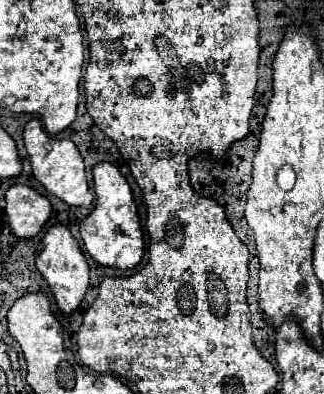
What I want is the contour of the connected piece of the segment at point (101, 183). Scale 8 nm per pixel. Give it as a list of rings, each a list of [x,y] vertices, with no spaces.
[[[98,163],[92,169],[92,175],[94,175],[96,207],[80,225],[80,235],[86,245],[86,251],[96,263],[104,267],[132,269],[144,257],[144,233],[140,227],[132,189],[124,179],[124,175],[112,163]]]

